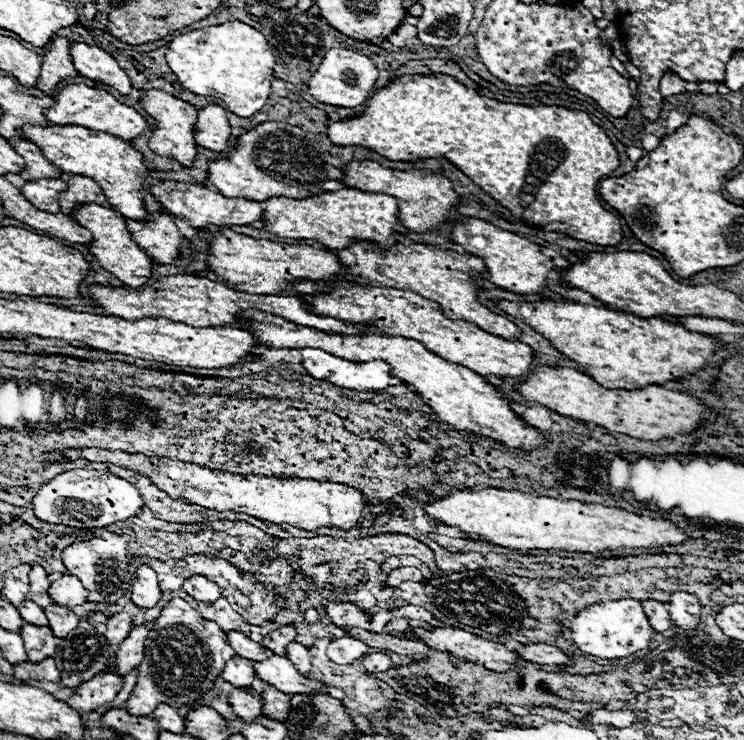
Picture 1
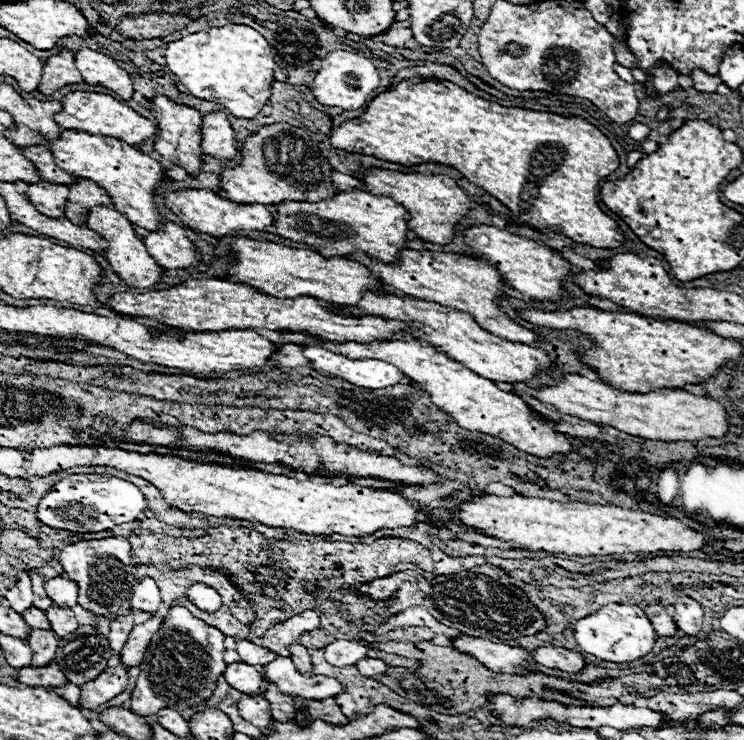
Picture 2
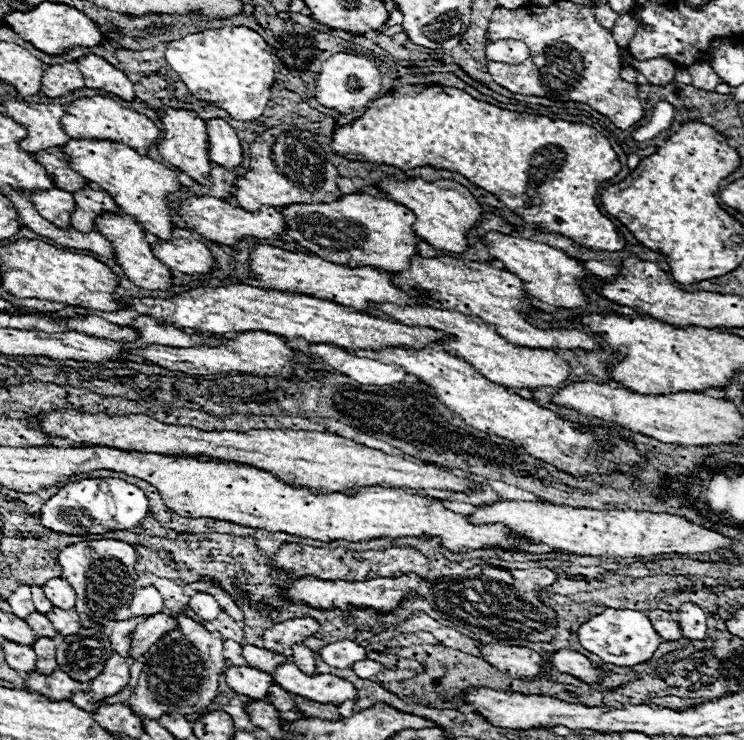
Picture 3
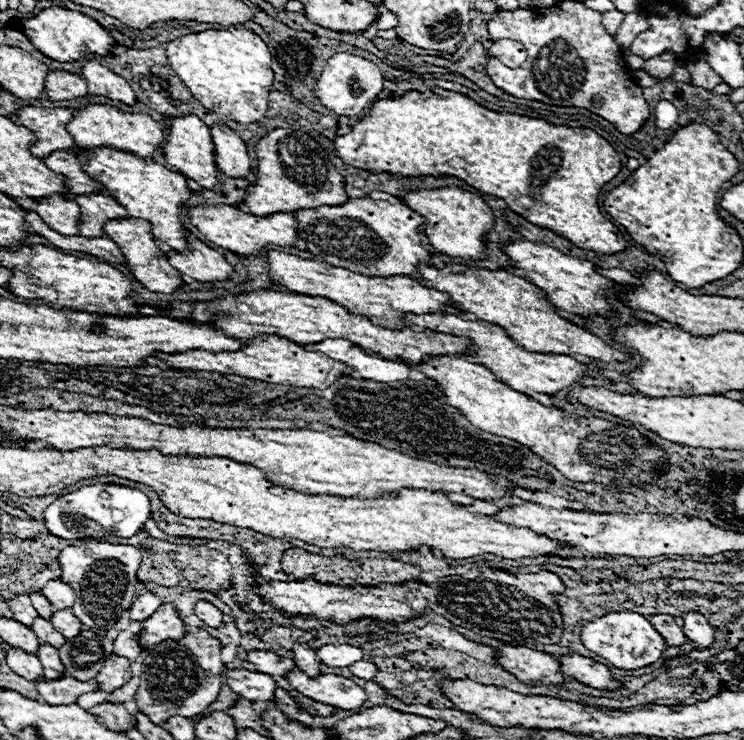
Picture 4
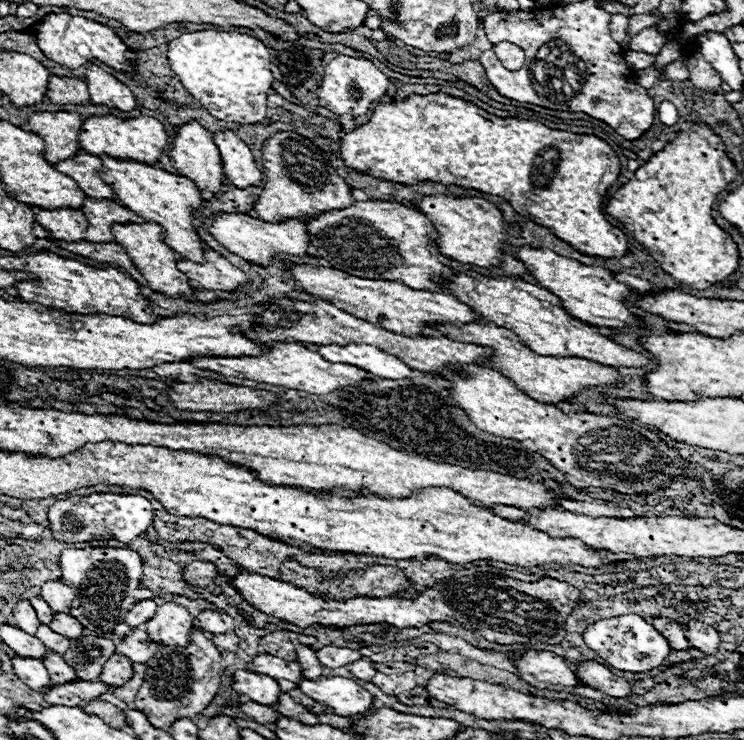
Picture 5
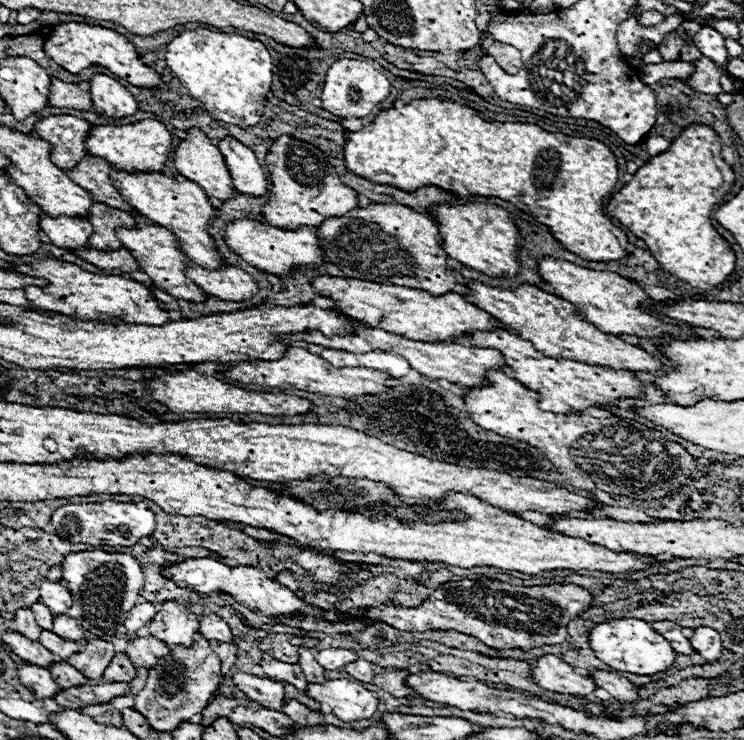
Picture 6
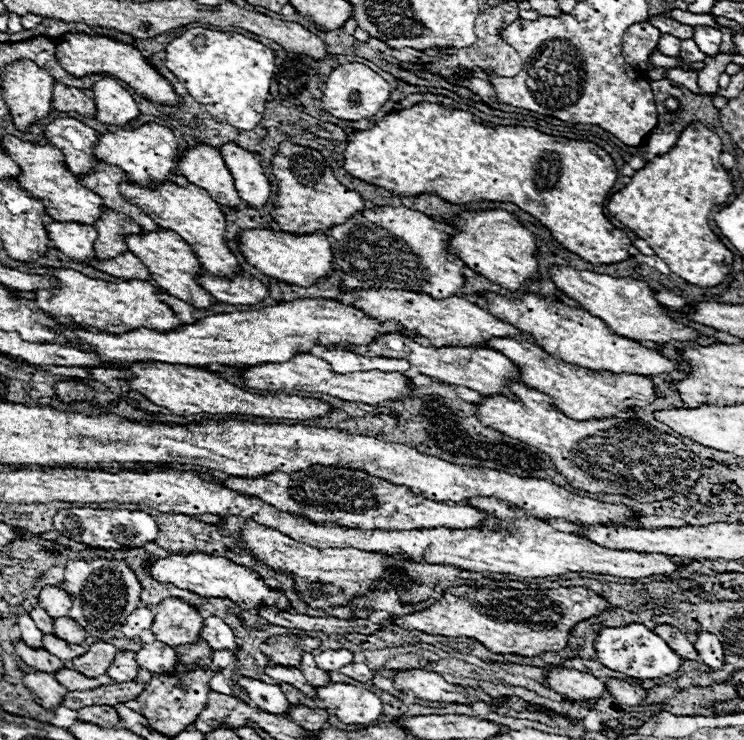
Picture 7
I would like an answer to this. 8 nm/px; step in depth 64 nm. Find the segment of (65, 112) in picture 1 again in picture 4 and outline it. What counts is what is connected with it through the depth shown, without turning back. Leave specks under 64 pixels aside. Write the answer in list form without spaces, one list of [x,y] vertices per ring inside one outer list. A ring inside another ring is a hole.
[[[88,104],[72,112],[72,120],[66,124],[66,130],[72,134],[74,142],[82,148],[98,148],[112,146],[120,150],[128,150],[140,158],[150,158],[154,148],[164,144],[162,126],[148,114],[130,114],[122,112],[116,106],[108,104]]]

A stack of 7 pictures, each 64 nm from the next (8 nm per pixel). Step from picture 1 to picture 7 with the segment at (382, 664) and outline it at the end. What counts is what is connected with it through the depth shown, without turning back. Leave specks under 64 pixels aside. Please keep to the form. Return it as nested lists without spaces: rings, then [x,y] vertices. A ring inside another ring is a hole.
[[[352,662],[352,664],[346,664],[344,668],[340,668],[342,674],[358,680],[358,682],[370,682],[372,680],[372,670],[366,666],[366,664],[358,664],[358,662]]]

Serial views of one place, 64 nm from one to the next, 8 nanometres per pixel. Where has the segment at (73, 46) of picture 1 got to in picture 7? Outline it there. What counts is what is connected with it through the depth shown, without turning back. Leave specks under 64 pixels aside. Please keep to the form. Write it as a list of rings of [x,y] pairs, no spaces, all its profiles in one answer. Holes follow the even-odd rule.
[[[102,76],[92,88],[94,104],[96,104],[96,118],[104,124],[126,124],[134,120],[140,110],[128,90],[124,90],[118,80]]]

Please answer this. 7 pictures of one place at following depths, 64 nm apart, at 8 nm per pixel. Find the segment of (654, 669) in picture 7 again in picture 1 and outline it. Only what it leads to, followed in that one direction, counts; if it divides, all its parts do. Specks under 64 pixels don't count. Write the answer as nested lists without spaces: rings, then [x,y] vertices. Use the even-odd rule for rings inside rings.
[[[624,598],[586,606],[570,620],[570,632],[572,642],[586,654],[594,654],[600,658],[626,658],[638,650],[646,650],[654,630],[648,624],[642,604],[634,598]]]

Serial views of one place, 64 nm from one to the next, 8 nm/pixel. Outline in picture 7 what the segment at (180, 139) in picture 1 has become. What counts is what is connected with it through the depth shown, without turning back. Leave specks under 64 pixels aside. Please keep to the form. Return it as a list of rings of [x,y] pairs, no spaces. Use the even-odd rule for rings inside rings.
[[[198,142],[184,150],[178,160],[178,172],[186,176],[190,184],[204,188],[218,204],[244,208],[244,202],[234,188],[234,178],[214,146]]]

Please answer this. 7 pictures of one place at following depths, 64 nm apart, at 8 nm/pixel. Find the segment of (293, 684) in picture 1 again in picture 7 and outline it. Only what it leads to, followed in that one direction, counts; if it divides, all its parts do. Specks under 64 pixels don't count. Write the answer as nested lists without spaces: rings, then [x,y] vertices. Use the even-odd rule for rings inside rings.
[[[330,682],[328,686],[318,686],[316,694],[328,714],[338,716],[344,724],[370,724],[382,714],[380,698],[366,688]]]

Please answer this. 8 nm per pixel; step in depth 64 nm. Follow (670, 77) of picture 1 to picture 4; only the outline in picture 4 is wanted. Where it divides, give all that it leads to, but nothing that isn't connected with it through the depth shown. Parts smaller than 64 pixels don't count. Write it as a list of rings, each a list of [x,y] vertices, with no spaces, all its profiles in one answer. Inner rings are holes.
[[[666,52],[666,54],[662,54],[662,56],[644,60],[642,70],[648,72],[654,80],[668,80],[668,78],[672,76],[674,66],[676,66],[676,56],[670,54],[670,52]]]

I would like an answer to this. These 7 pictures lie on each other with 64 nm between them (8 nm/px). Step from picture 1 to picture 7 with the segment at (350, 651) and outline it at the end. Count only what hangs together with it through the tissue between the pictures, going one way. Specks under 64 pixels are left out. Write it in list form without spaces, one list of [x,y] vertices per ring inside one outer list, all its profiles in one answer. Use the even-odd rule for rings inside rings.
[[[324,650],[318,652],[314,660],[316,664],[320,664],[320,668],[324,668],[324,672],[332,672],[332,670],[340,670],[344,664],[354,662],[354,654],[350,650]]]

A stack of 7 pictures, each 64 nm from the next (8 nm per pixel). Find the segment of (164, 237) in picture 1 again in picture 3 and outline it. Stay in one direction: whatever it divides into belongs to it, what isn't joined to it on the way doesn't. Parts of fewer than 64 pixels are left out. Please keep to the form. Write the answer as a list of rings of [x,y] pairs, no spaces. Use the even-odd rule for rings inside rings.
[[[172,228],[170,240],[156,240],[150,244],[152,252],[158,260],[168,264],[170,270],[178,270],[184,274],[206,274],[210,272],[214,260],[210,250],[192,238],[190,230]]]

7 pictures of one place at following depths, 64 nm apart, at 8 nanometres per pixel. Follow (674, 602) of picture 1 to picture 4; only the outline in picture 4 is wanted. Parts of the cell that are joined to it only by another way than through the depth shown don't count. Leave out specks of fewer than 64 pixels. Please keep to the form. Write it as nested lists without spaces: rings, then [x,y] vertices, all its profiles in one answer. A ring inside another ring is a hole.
[[[688,612],[682,618],[682,628],[684,628],[684,636],[688,640],[692,640],[696,646],[700,648],[708,648],[714,642],[714,630],[710,628],[708,620],[698,614],[698,612]]]

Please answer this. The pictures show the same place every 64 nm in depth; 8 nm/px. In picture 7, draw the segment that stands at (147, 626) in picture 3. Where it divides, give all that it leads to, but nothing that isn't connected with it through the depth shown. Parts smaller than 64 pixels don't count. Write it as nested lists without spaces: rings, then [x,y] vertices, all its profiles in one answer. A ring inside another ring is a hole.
[[[168,598],[162,600],[156,608],[152,634],[156,636],[156,640],[176,648],[184,644],[194,644],[200,636],[202,626],[204,620],[198,616],[194,606],[176,598]]]

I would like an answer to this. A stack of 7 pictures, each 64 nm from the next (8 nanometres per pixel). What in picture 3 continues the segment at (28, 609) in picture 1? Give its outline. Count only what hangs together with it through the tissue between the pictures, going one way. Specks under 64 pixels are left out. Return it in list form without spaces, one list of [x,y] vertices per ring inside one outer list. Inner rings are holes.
[[[32,612],[28,618],[26,618],[28,626],[38,634],[38,636],[52,636],[52,638],[58,638],[58,632],[52,628],[50,620],[40,614],[40,612]]]

